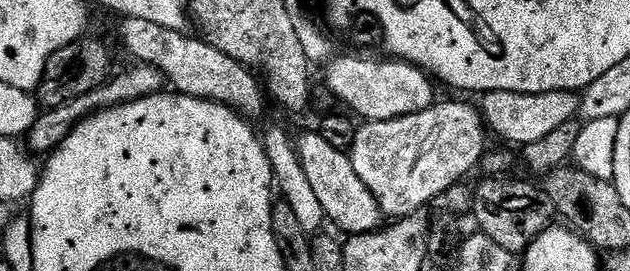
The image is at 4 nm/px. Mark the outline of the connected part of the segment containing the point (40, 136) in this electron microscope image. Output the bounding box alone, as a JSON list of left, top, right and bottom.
[28,63,164,154]

